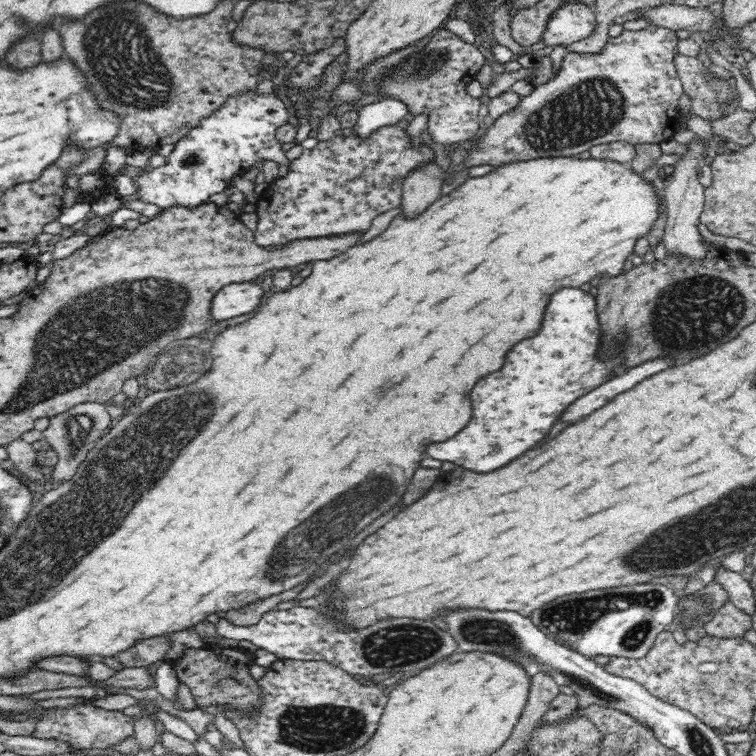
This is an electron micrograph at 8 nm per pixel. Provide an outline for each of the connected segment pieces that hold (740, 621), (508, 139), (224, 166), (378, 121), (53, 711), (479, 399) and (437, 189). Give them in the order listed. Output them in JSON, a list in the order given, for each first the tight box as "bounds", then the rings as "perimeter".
[{"bounds":[703,602,753,638],"perimeter":[[[732,602],[724,603],[703,627],[708,635],[720,638],[743,637],[746,630],[753,628],[751,616],[739,610]]]},{"bounds":[464,24,685,167],"perimeter":[[[651,24],[642,30],[630,31],[624,29],[620,35],[609,37],[607,45],[602,51],[596,54],[565,53],[561,61],[560,70],[553,73],[552,78],[550,78],[548,82],[534,85],[532,92],[528,94],[528,96],[522,97],[520,104],[518,104],[514,110],[500,116],[492,126],[487,127],[488,130],[486,130],[478,140],[472,141],[473,147],[464,158],[464,165],[466,165],[466,167],[484,165],[500,166],[500,164],[506,164],[506,162],[518,162],[518,160],[530,160],[530,158],[534,160],[537,158],[557,156],[574,157],[580,152],[584,152],[584,150],[590,150],[590,148],[597,144],[608,144],[614,141],[626,141],[630,144],[661,143],[673,138],[674,134],[676,134],[682,126],[678,101],[680,96],[685,93],[682,81],[675,69],[674,62],[674,54],[676,54],[677,42],[679,40],[673,30]]]},{"bounds":[133,88,291,209],"perimeter":[[[254,88],[229,96],[222,108],[200,120],[188,136],[175,144],[164,166],[149,172],[144,170],[133,178],[138,188],[133,198],[162,209],[176,205],[192,208],[207,203],[212,194],[225,192],[236,175],[243,175],[264,160],[289,168],[291,161],[285,155],[287,147],[276,138],[276,130],[288,120],[286,106],[276,92],[258,94]]]},{"bounds":[354,99,408,139],"perimeter":[[[386,99],[382,103],[362,106],[358,113],[358,122],[354,124],[356,136],[366,139],[373,131],[380,128],[404,124],[408,119],[408,108],[395,99]]]},{"bounds":[32,703,135,748],"perimeter":[[[92,703],[76,704],[70,708],[49,708],[46,716],[42,716],[35,724],[32,732],[34,738],[54,739],[66,742],[71,748],[108,748],[120,744],[128,736],[135,734],[135,725],[132,716],[123,712],[103,710]]]},{"bounds":[426,288,622,472],"perimeter":[[[562,288],[560,292],[556,292],[546,308],[540,332],[534,338],[518,342],[512,348],[512,352],[508,352],[506,362],[500,368],[500,372],[486,376],[484,380],[480,380],[474,386],[474,390],[472,390],[472,406],[474,406],[472,420],[460,430],[460,434],[452,436],[450,440],[430,444],[426,454],[440,462],[454,462],[468,470],[492,472],[496,468],[506,466],[510,460],[518,458],[526,450],[536,448],[536,442],[540,442],[548,436],[548,432],[554,426],[560,412],[564,412],[564,408],[570,406],[580,396],[584,396],[584,394],[592,392],[596,386],[600,386],[610,376],[610,370],[622,362],[620,358],[596,360],[598,342],[600,342],[598,328],[600,328],[600,324],[598,324],[598,316],[596,316],[594,296],[582,292],[580,288]]]},{"bounds":[401,164,444,218],"perimeter":[[[426,164],[406,175],[401,188],[402,212],[412,218],[424,212],[442,196],[444,170],[437,164]]]}]

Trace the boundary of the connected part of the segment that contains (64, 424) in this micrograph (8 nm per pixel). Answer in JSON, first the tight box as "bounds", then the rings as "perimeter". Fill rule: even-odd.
{"bounds":[41,402,115,485],"perimeter":[[[96,402],[77,404],[70,410],[49,418],[49,426],[41,433],[46,442],[50,444],[51,449],[58,455],[58,462],[46,470],[47,477],[51,478],[52,482],[57,485],[70,480],[76,474],[80,463],[86,460],[88,452],[94,448],[96,441],[102,438],[114,423],[115,421],[110,418],[106,411],[106,404]]]}

